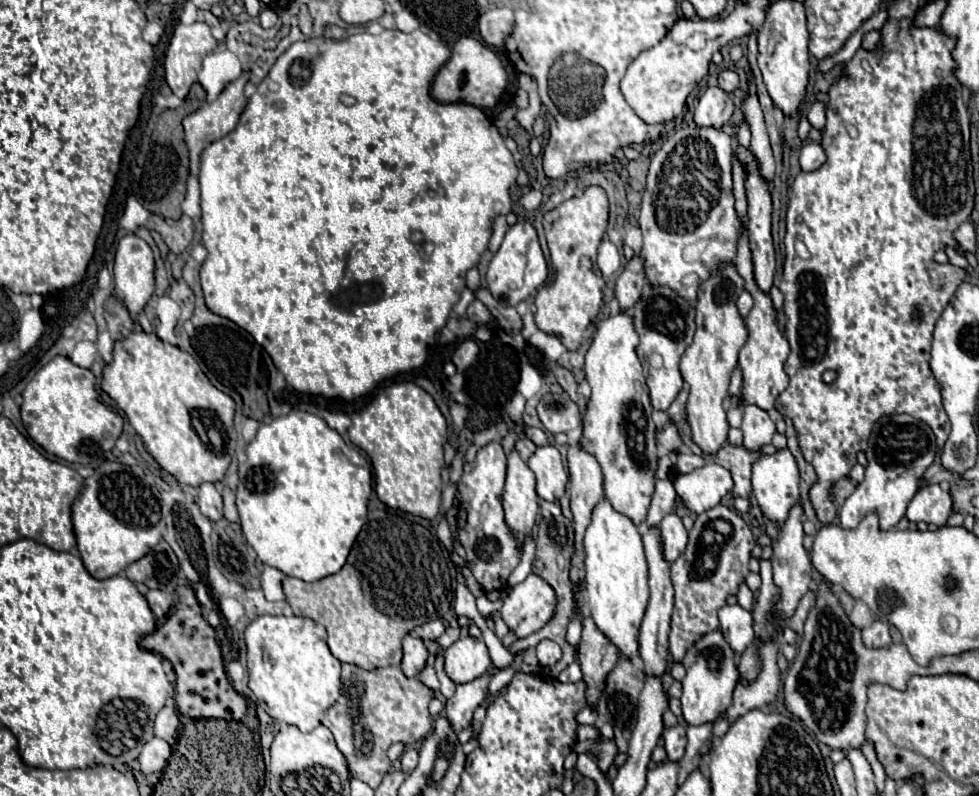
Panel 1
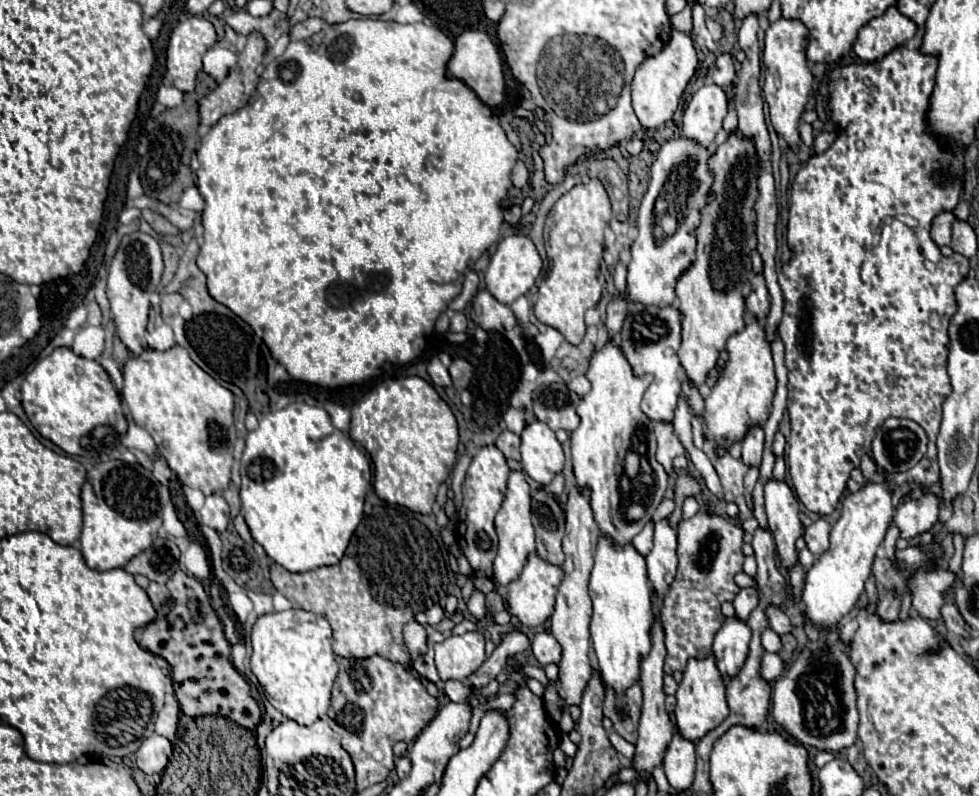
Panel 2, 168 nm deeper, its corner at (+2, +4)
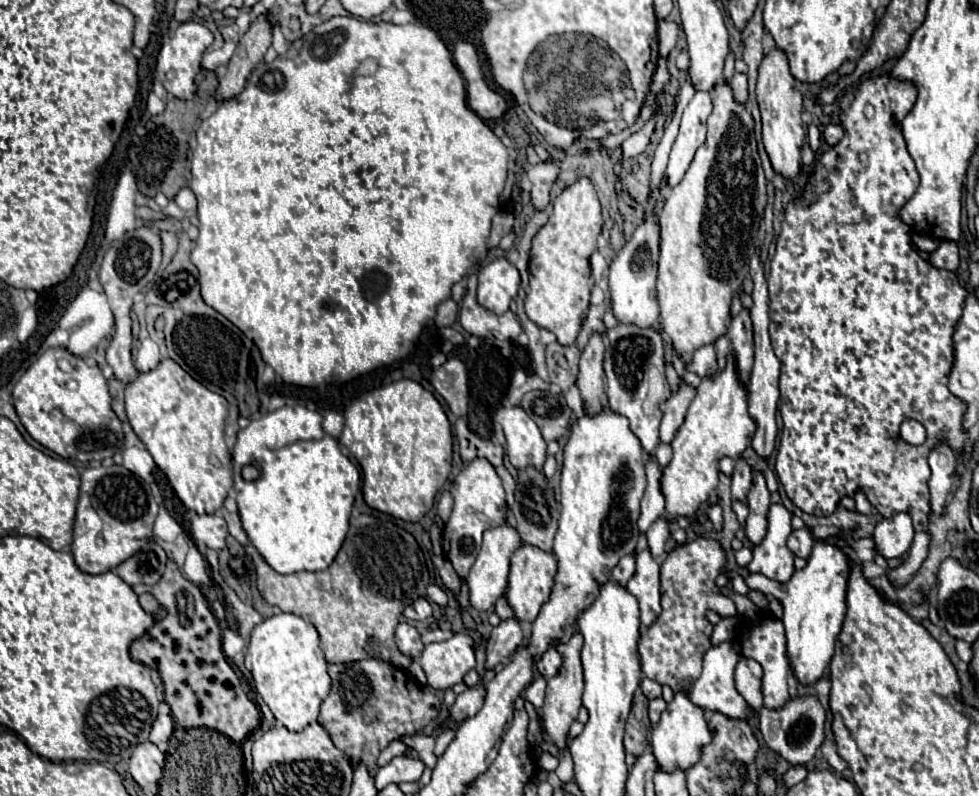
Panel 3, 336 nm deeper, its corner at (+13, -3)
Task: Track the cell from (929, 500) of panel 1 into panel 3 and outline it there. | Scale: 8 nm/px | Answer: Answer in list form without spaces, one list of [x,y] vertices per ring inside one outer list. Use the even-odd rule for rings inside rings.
[[[901,512],[877,522],[871,538],[875,542],[877,554],[889,560],[889,558],[901,558],[911,548],[913,536],[915,530],[911,524],[911,516]]]

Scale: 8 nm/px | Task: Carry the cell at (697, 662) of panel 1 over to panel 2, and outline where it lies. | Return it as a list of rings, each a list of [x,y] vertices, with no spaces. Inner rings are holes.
[[[708,655],[704,659],[688,659],[688,665],[684,669],[684,679],[676,691],[676,725],[682,731],[682,735],[686,735],[686,739],[690,741],[698,741],[702,735],[706,735],[706,731],[718,727],[718,723],[722,723],[722,719],[726,719],[726,715],[730,713],[728,703],[726,703],[726,687],[724,687],[724,677],[716,667],[716,659],[714,655]]]

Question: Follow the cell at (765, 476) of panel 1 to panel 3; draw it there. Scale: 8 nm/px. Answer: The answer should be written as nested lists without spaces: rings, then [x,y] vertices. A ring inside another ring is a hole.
[[[773,504],[769,510],[767,534],[753,548],[753,560],[747,564],[749,572],[759,572],[771,580],[787,582],[793,572],[793,552],[787,548],[791,534],[791,512],[783,504]]]

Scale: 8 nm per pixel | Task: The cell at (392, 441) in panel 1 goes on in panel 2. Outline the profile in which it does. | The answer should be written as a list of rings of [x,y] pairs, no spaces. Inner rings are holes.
[[[420,377],[386,379],[352,407],[352,441],[360,443],[374,463],[376,495],[418,513],[432,513],[440,483],[456,463],[458,425],[436,389]]]

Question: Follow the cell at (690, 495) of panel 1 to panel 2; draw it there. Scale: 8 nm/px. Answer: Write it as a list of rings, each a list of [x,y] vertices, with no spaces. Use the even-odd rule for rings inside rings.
[[[682,473],[682,475],[676,475],[674,479],[674,497],[676,501],[684,501],[688,497],[696,497],[702,493],[702,487],[700,483],[696,481],[696,477],[692,473]]]

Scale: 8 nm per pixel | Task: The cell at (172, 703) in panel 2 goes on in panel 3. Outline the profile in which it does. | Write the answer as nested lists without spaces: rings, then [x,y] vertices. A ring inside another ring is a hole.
[[[161,702],[161,704],[159,704],[159,716],[157,716],[157,720],[153,722],[149,740],[155,742],[155,746],[159,746],[159,750],[165,752],[171,734],[173,734],[173,716],[171,716],[169,706],[167,706],[165,702]]]

